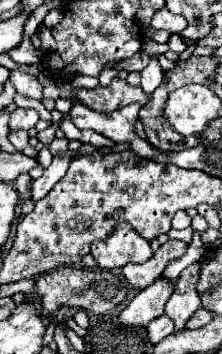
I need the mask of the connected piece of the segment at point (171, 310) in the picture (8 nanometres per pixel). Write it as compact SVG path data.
M201 263L189 265L177 279L175 293L165 305L165 313L175 321L175 331L183 331L189 317L201 309L201 299L197 293L197 281L199 281L199 267Z

